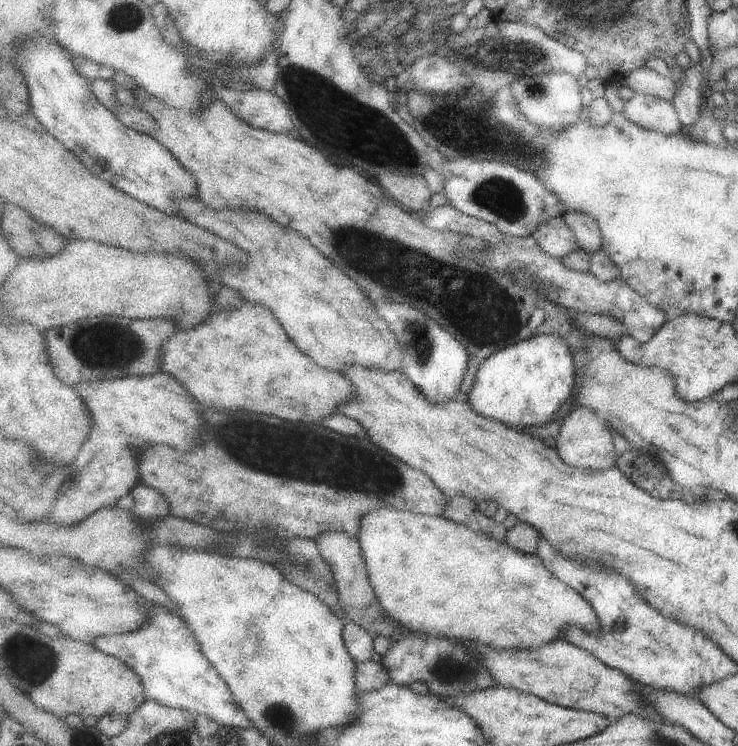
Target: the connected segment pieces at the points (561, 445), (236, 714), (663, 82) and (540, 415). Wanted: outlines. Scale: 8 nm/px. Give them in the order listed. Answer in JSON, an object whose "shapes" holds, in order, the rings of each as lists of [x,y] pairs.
{"shapes":[[[[577,408],[573,412],[568,412],[563,417],[555,441],[554,446],[559,451],[561,458],[574,467],[593,470],[593,472],[603,472],[603,470],[616,467],[617,448],[613,442],[613,432],[589,408]]],[[[145,601],[145,622],[141,628],[134,631],[117,635],[102,635],[93,640],[94,646],[104,654],[119,658],[123,663],[127,663],[144,682],[146,695],[149,701],[156,701],[164,706],[174,707],[183,711],[188,711],[193,716],[206,715],[215,720],[221,727],[233,726],[233,729],[254,729],[258,726],[252,718],[241,709],[240,704],[232,694],[232,688],[220,676],[220,672],[212,666],[205,657],[200,643],[195,639],[189,629],[188,622],[173,610],[155,606],[149,601]]],[[[650,69],[635,70],[625,76],[623,86],[631,88],[635,94],[654,95],[667,101],[673,101],[678,92],[679,82],[659,75]]],[[[557,334],[535,335],[493,353],[479,362],[479,372],[465,400],[477,414],[504,422],[517,430],[543,427],[573,392],[577,378],[573,352]]]]}

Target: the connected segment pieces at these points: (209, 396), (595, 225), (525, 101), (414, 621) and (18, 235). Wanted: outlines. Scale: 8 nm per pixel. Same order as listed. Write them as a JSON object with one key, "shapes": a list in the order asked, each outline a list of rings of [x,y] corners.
{"shapes":[[[[245,301],[241,308],[216,308],[215,314],[197,328],[177,329],[163,344],[161,367],[165,373],[186,386],[193,398],[198,399],[204,410],[247,410],[259,414],[273,414],[283,420],[299,424],[323,424],[325,416],[337,414],[341,404],[347,404],[359,396],[351,380],[340,372],[319,366],[305,354],[287,334],[283,323],[266,306]]],[[[566,210],[564,219],[571,227],[572,232],[575,232],[581,249],[594,253],[605,248],[600,224],[591,214]]],[[[547,72],[541,75],[536,76],[523,76],[522,78],[519,78],[519,80],[513,82],[512,88],[514,91],[514,94],[516,95],[516,102],[519,104],[519,107],[521,107],[521,110],[527,114],[527,116],[531,116],[531,121],[535,122],[537,126],[545,128],[545,129],[561,129],[573,124],[576,124],[579,121],[582,121],[584,109],[586,104],[582,104],[582,100],[587,100],[587,98],[582,98],[581,95],[581,84],[579,84],[579,80],[574,75],[568,74],[567,72]]],[[[386,504],[361,518],[358,540],[381,608],[400,627],[411,632],[475,641],[497,650],[539,650],[553,640],[561,640],[561,632],[567,626],[579,626],[591,636],[601,636],[600,618],[593,606],[577,590],[558,579],[541,557],[515,550],[508,543],[497,542],[452,519],[417,514]]],[[[11,202],[3,212],[3,230],[15,252],[27,258],[43,258],[43,254],[55,256],[57,250],[65,250],[69,244],[69,240],[57,230],[37,222],[27,210]]]]}

